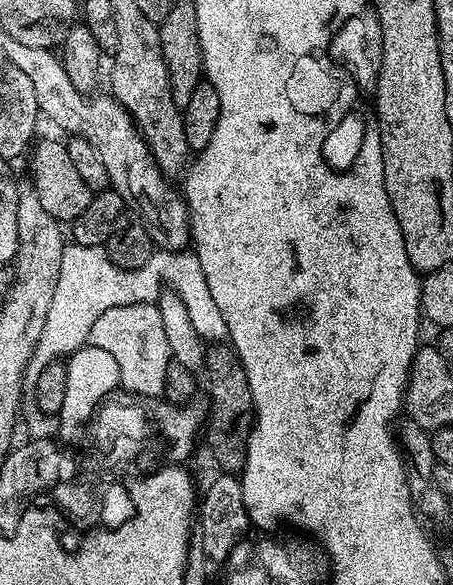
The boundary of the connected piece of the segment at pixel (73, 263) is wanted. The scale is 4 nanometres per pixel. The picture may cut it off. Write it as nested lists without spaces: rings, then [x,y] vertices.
[[[70,242],[63,253],[59,285],[55,285],[55,297],[51,297],[51,313],[47,313],[47,325],[25,370],[26,388],[31,389],[35,381],[39,381],[39,373],[48,363],[68,357],[86,346],[91,325],[95,325],[95,317],[99,317],[99,313],[107,313],[107,309],[112,307],[152,303],[164,287],[172,289],[181,298],[202,339],[221,341],[228,336],[227,321],[223,321],[223,313],[219,305],[215,305],[215,297],[211,297],[211,289],[207,289],[207,279],[203,277],[203,269],[192,250],[157,249],[139,269],[128,271],[119,269],[119,265],[111,262],[104,247],[88,247]]]

